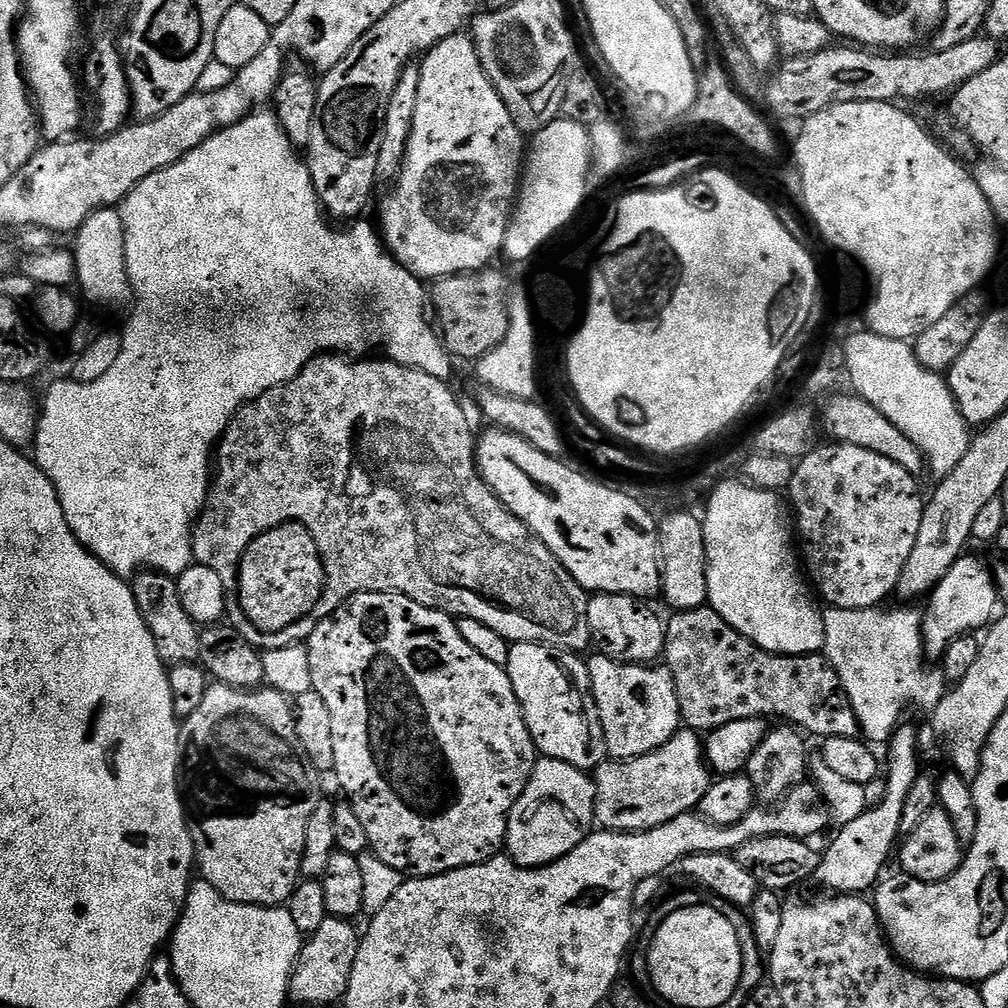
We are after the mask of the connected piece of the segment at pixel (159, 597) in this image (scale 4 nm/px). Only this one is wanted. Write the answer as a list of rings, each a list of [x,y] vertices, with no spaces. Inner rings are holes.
[[[141,570],[131,577],[130,583],[134,598],[138,602],[138,610],[150,634],[154,634],[160,657],[169,665],[199,661],[201,629],[190,618],[190,614],[186,614],[182,598],[178,598],[175,579],[165,576],[163,572]]]

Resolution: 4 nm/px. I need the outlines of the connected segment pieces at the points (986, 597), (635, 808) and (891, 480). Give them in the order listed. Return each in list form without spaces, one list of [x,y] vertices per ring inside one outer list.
[[[960,556],[954,566],[946,570],[946,578],[942,578],[942,582],[938,582],[932,589],[926,603],[928,605],[922,608],[920,622],[920,632],[924,636],[924,655],[929,661],[940,662],[944,659],[946,646],[950,646],[954,638],[979,633],[993,623],[998,609],[993,571],[976,556]]]
[[[692,730],[674,733],[658,750],[633,760],[609,759],[594,770],[595,823],[609,832],[645,832],[678,814],[699,809],[710,783],[706,748]]]
[[[839,442],[825,445],[800,457],[792,473],[792,483],[786,489],[787,495],[792,495],[790,508],[794,513],[802,564],[811,587],[818,596],[820,591],[819,599],[825,605],[846,610],[875,608],[896,591],[906,558],[910,558],[910,550],[914,550],[914,542],[918,542],[918,526],[922,526],[926,500],[923,495],[920,497],[917,477],[902,470],[898,462],[890,462],[890,458],[874,454],[874,450],[862,450],[862,446]]]

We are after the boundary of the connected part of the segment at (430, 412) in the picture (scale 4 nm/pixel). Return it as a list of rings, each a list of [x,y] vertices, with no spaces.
[[[321,354],[315,356],[305,368],[290,381],[289,384],[282,386],[274,386],[270,390],[266,390],[266,394],[262,394],[258,398],[254,398],[248,404],[242,405],[234,414],[234,418],[226,426],[226,430],[220,435],[219,444],[214,448],[214,471],[211,481],[208,486],[208,497],[204,503],[204,509],[200,511],[200,516],[196,519],[192,530],[192,555],[195,563],[213,568],[222,578],[225,586],[231,585],[237,579],[237,568],[240,565],[240,560],[243,557],[244,551],[252,542],[263,532],[269,531],[271,528],[278,527],[279,524],[290,523],[296,521],[302,526],[308,528],[310,534],[317,543],[317,550],[320,551],[321,562],[324,563],[324,588],[318,598],[317,605],[310,610],[308,616],[302,617],[295,625],[281,632],[274,633],[270,636],[270,644],[273,648],[284,648],[288,644],[307,641],[308,635],[316,629],[316,624],[322,622],[330,614],[334,614],[349,598],[356,595],[357,592],[400,592],[404,596],[410,597],[414,602],[418,602],[427,608],[439,608],[441,612],[448,613],[453,618],[463,618],[466,620],[477,620],[482,622],[482,626],[490,626],[490,630],[494,630],[498,634],[502,634],[502,638],[509,642],[518,644],[548,644],[551,648],[562,648],[566,652],[574,652],[577,654],[583,653],[584,647],[589,647],[592,644],[592,635],[590,634],[590,622],[588,621],[588,601],[589,593],[584,591],[581,584],[573,578],[566,570],[566,566],[562,566],[562,562],[558,562],[558,558],[554,558],[554,554],[547,548],[533,532],[529,532],[528,527],[511,512],[502,501],[490,490],[490,486],[480,477],[480,469],[476,466],[476,446],[478,443],[477,437],[472,437],[472,428],[468,425],[468,416],[464,413],[464,408],[460,405],[460,400],[454,393],[448,389],[449,385],[445,381],[434,378],[434,374],[426,374],[417,368],[410,366],[402,366],[396,364],[387,358],[379,358],[380,360],[372,360],[376,358],[356,358],[351,364],[351,359],[345,358],[340,354]]]

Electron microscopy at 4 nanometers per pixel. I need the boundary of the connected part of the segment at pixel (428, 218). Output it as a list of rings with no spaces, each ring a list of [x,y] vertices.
[[[457,34],[438,42],[429,52],[423,53],[420,65],[420,85],[418,86],[418,107],[414,110],[414,126],[410,134],[408,148],[405,150],[404,164],[401,166],[400,176],[397,177],[393,192],[380,204],[380,220],[378,228],[382,239],[388,246],[388,251],[396,257],[397,262],[406,270],[420,277],[425,282],[435,282],[440,277],[459,276],[465,273],[478,273],[487,269],[491,260],[501,255],[504,239],[508,233],[508,223],[516,207],[522,169],[526,159],[526,136],[514,122],[510,110],[502,102],[498,90],[490,82],[482,62],[478,58],[476,43],[471,35]]]

